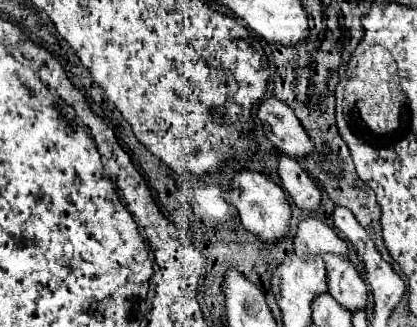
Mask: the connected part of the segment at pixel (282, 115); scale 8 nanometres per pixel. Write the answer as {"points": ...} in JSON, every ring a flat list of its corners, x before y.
{"points":[[270,98,258,106,258,118,262,122,268,140,286,152,290,158,304,158,314,146,304,132,300,120,294,116,292,108,282,104,278,98]]}

